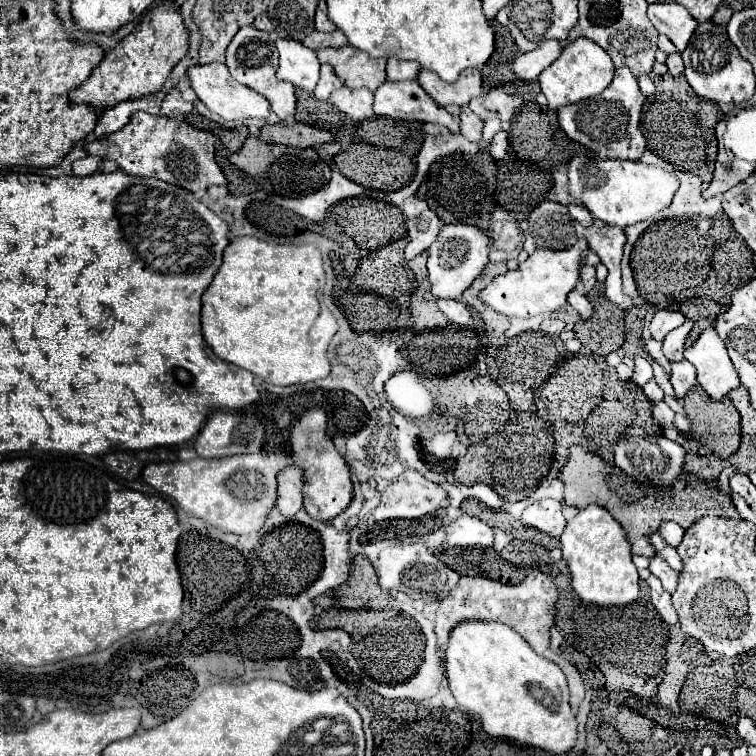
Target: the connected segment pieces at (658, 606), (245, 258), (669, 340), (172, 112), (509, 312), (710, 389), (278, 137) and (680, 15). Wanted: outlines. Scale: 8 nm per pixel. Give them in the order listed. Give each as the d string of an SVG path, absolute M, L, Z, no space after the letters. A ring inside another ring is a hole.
M649 576L647 586L651 588L651 596L653 596L653 602L647 604L647 608L655 608L655 610L659 612L659 616L663 618L665 624L675 626L675 624L677 624L677 612L675 612L675 608L673 608L673 604L671 604L671 596L663 590L659 578Z
M237 236L229 240L223 264L203 292L203 336L219 358L253 372L258 390L261 382L297 386L327 378L331 366L325 352L337 322L317 298L324 285L317 246L279 246L255 236Z
M685 320L685 324L681 324L679 328L671 330L665 336L665 340L663 340L663 354L667 356L669 362L683 360L683 350L685 350L683 344L685 344L685 338L687 338L691 326L693 326L693 322L691 320Z
M173 88L173 90L165 96L165 100L163 100L163 104L161 104L161 114L163 114L163 116L169 116L169 118L185 116L185 114L189 114L191 110L193 110L193 102L187 102L177 88Z
M579 240L579 244L567 248L567 250L535 250L523 266L517 266L515 270L507 270L501 276L495 276L495 280L479 292L479 298L491 306L493 310L501 312L507 318L533 318L537 314L545 312L557 312L567 304L567 294L575 286L579 278L579 262L585 260L591 266L597 266L601 260L597 254L587 250L587 244Z
M713 328L705 330L695 344L685 350L685 358L697 368L697 382L711 400L721 400L741 384L727 350Z
M293 122L293 124L263 126L259 138L267 144L287 144L287 146L297 146L297 148L311 148L311 146L319 146L325 142L333 142L335 134L331 134L329 130L317 128L317 126Z
M651 4L647 10L651 24L657 28L659 34L665 34L679 52L685 50L687 42L691 40L697 20L681 6L681 4Z

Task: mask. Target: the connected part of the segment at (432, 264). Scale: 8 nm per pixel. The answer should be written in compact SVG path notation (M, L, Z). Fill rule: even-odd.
M447 224L441 228L437 240L429 246L429 282L431 292L437 298L459 298L459 294L471 286L471 282L483 272L489 262L489 238L475 226Z

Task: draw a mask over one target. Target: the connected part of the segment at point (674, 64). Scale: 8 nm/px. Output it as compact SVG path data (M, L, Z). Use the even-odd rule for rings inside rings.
M679 52L667 56L667 62L665 64L667 64L667 68L669 68L669 72L673 76L681 76L681 72L683 72L683 60L681 60L681 54Z

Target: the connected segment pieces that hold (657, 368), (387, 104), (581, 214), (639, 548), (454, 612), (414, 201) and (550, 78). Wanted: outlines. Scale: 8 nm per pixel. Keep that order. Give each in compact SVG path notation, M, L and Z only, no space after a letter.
M640 343L640 348L644 352L644 358L651 364L653 368L653 379L657 382L666 395L677 398L669 381L669 375L666 374L663 368L645 351L643 343Z
M417 80L383 82L375 90L375 114L397 120L437 122L447 126L449 132L459 134L459 118L435 104L435 100L419 86Z
M581 204L569 206L569 214L571 214L579 224L583 224L583 226L591 226L591 224L593 224L593 216L591 216L589 210L587 210L585 206L581 206Z
M569 446L567 458L563 462L565 466L559 472L559 478L565 484L563 502L579 510L587 508L589 504L599 504L605 510L609 510L611 516L623 526L625 536L631 544L631 552L637 556L645 556L645 558L655 556L653 546L647 542L647 534L651 530L657 530L663 520L673 520L681 528L689 528L693 522L709 514L739 518L735 506L727 496L723 496L717 488L709 486L707 482L699 482L695 476L687 478L685 474L681 474L679 482L675 482L673 486L673 492L669 494L659 490L659 500L657 500L657 492L651 490L651 486L643 486L635 482L633 478L623 474L623 470L619 470L617 466L607 464L597 454L591 454L581 446Z
M531 570L519 586L501 584L497 580L483 578L483 576L463 576L457 582L457 586L449 592L449 596L439 602L439 608L437 608L435 632L437 632L437 644L439 644L439 658L441 658L441 664L443 664L443 650L445 650L451 626L455 626L455 624L459 624L461 620L467 620L467 618L499 620L499 622L511 626L517 634L521 634L537 654L553 660L565 672L570 691L569 704L571 704L571 708L579 708L585 698L585 686L582 678L573 664L561 658L561 656L553 654L551 648L549 648L549 630L553 626L555 602L557 602L559 592L557 592L555 584L551 582L551 578L549 578L549 582L545 582L545 576L547 574L543 574L541 570Z
M415 195L407 198L401 205L401 211L406 218L407 216L417 216L417 214L421 214L425 208L428 208L427 202Z
M577 38L563 46L563 54L549 68L545 68L543 74L539 74L539 86L549 100L549 108L557 110L565 104L575 104L579 100L601 94L611 84L613 72L615 66L601 46L597 46L589 38Z

